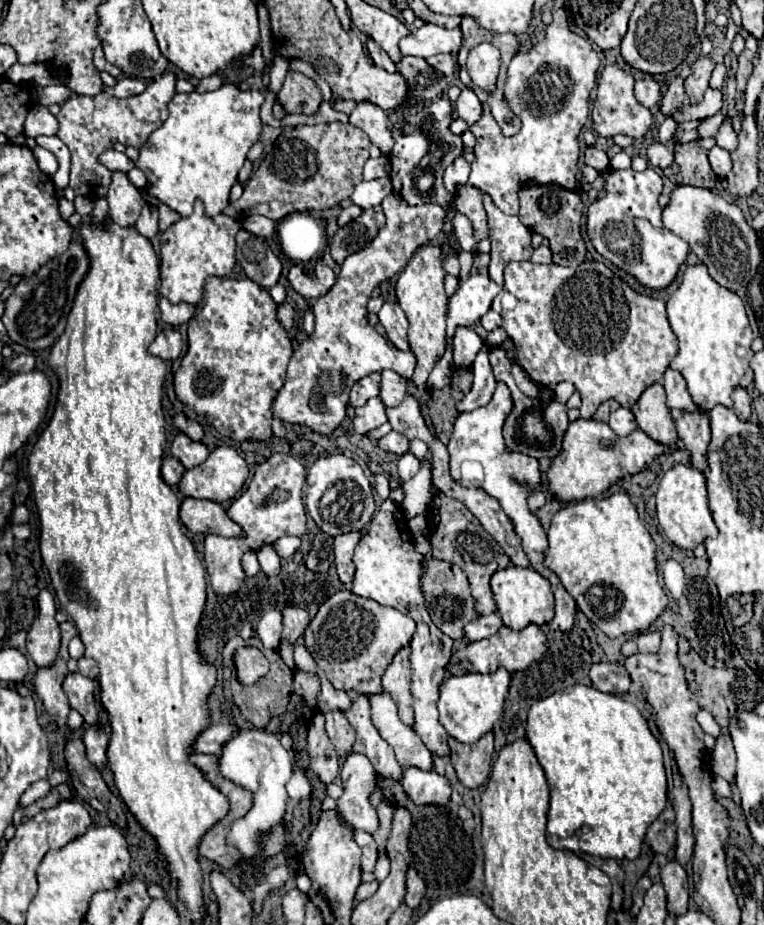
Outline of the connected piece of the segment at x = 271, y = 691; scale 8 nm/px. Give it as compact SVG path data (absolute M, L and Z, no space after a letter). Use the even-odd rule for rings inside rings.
M250 638L246 644L250 646L256 646L264 652L264 656L270 660L270 672L266 676L262 676L256 684L253 685L242 685L238 682L236 671L232 671L232 676L230 678L231 690L233 694L233 702L240 711L240 714L254 724L254 728L264 728L270 718L278 716L286 710L288 706L288 700L290 700L291 695L293 694L293 682L294 674L292 670L284 664L284 660L280 658L280 654L276 650L268 650L260 644L258 638ZM238 692L238 694L236 694Z

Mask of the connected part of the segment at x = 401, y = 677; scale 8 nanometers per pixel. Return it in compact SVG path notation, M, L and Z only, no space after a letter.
M404 646L396 652L390 666L382 674L382 688L392 696L398 706L398 716L404 724L414 724L412 694L410 694L410 646Z

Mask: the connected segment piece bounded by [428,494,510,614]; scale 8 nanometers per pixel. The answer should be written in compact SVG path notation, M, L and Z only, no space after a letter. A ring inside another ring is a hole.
M438 494L432 500L432 516L430 516L430 544L432 544L432 558L448 560L464 570L470 590L476 602L478 614L492 614L496 612L496 604L490 590L490 576L496 570L502 570L510 564L510 558L504 554L500 544L482 528L478 518L458 500L448 498L446 494Z

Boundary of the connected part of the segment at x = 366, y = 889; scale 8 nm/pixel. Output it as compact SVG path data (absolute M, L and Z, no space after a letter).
M372 880L372 882L362 882L362 884L358 886L356 894L354 894L354 900L356 900L356 902L362 902L362 900L370 898L374 892L376 892L376 888L378 888L378 882L376 882L376 880Z

